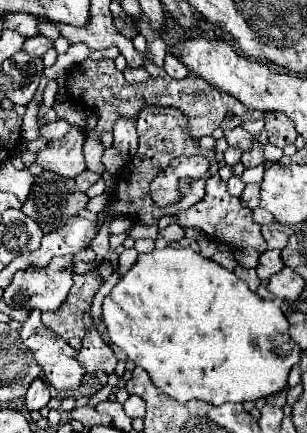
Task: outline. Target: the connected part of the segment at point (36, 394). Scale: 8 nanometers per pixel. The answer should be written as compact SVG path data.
M35 379L29 385L29 391L25 395L25 405L29 411L39 411L49 403L51 395L49 395L49 385L43 379Z

